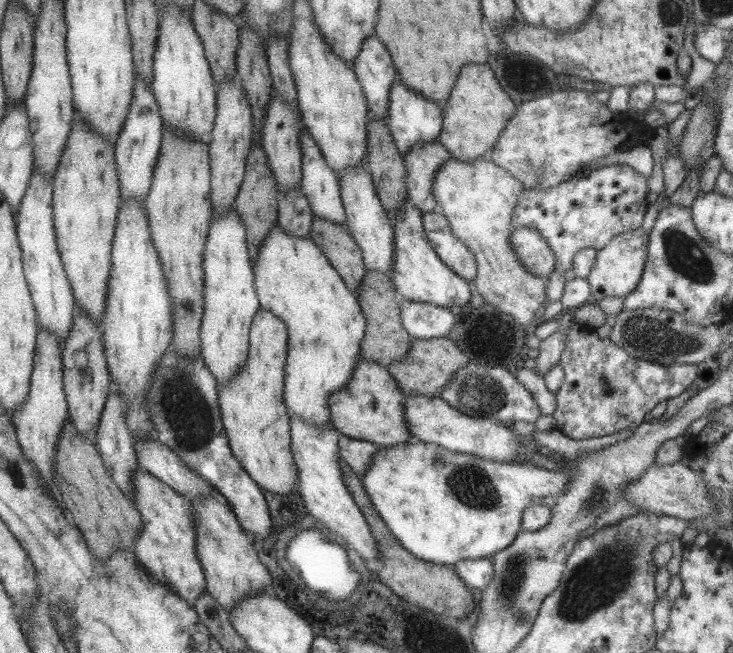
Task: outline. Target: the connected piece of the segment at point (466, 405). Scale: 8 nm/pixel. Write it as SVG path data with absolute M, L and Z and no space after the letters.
M467 364L461 366L446 386L441 391L441 398L453 409L460 410L462 414L469 417L480 417L492 422L500 422L509 425L517 421L533 425L540 416L537 404L532 400L531 394L517 382L515 375L504 366L479 366L479 364Z

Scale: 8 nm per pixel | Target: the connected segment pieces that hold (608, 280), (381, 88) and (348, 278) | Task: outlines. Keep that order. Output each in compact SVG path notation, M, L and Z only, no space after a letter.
M659 202L648 205L639 228L615 235L605 246L596 249L595 262L586 278L592 302L596 303L606 296L627 296L637 286L645 264L648 234L661 209L662 203Z
M369 34L361 46L359 54L351 62L351 68L362 88L368 110L384 120L389 102L389 90L398 80L398 72L384 45L375 34Z
M312 214L308 238L321 249L329 264L355 295L355 290L359 288L365 276L366 268L363 264L362 252L347 232L346 226L321 220Z

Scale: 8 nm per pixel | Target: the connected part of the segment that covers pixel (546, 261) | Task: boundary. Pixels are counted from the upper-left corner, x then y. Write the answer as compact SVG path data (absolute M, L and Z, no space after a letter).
M516 227L509 232L509 245L517 257L517 261L521 261L521 265L525 265L527 271L535 274L537 277L549 276L553 270L553 251L549 249L547 241L539 235L537 229L531 227Z

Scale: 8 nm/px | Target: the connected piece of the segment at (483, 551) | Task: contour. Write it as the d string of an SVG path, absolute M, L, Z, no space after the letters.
M413 438L408 442L403 442L403 444L379 448L379 452L375 454L374 460L369 464L369 468L361 475L361 484L367 495L369 495L369 500L373 503L373 508L379 513L381 520L385 521L387 529L407 552L427 562L452 566L455 562L459 562L461 559L465 560L465 558L488 558L498 550L503 550L503 548L509 546L509 543L513 542L515 536L521 531L522 511L529 505L535 504L536 501L539 501L544 496L557 496L557 494L565 489L569 477L571 477L571 470L567 469L564 464L562 464L562 469L559 471L551 472L551 470L537 468L533 465L494 462L478 458L478 456L450 452L441 448L441 446Z

